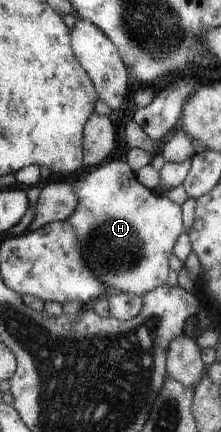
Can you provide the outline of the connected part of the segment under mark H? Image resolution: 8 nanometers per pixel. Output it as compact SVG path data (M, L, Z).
M111 160L97 166L95 170L77 178L70 185L73 194L77 196L77 206L66 220L77 236L77 244L81 244L80 252L85 264L89 264L93 276L97 276L97 280L105 284L106 293L123 292L141 297L145 292L165 284L170 271L168 260L173 244L177 236L184 232L180 205L171 202L167 197L163 198L158 191L139 184L129 165L119 160Z

